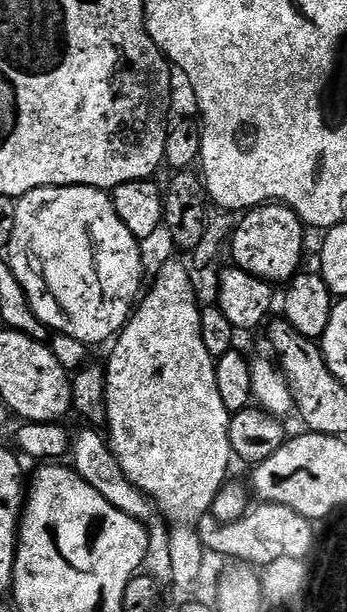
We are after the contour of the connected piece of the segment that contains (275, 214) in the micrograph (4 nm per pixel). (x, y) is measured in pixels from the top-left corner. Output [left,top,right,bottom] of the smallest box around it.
[228,203,304,285]

